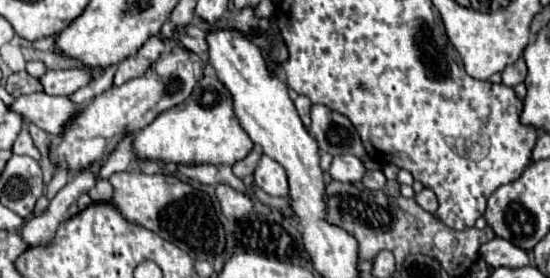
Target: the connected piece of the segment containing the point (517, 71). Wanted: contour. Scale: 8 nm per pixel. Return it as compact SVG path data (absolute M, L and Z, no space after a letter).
M519 57L513 65L505 67L505 71L503 71L503 83L509 85L509 87L515 87L515 85L523 83L525 77L527 77L527 67L525 67L523 57Z

